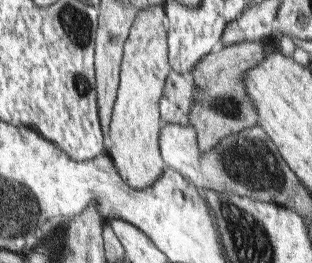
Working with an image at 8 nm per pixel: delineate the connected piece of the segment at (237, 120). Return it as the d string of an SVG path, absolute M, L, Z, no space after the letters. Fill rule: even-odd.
M244 41L212 50L201 57L191 70L196 86L195 106L190 108L188 122L197 133L198 150L209 152L224 136L237 134L258 124L258 114L246 93L242 80L246 70L256 67L265 56L265 42Z

